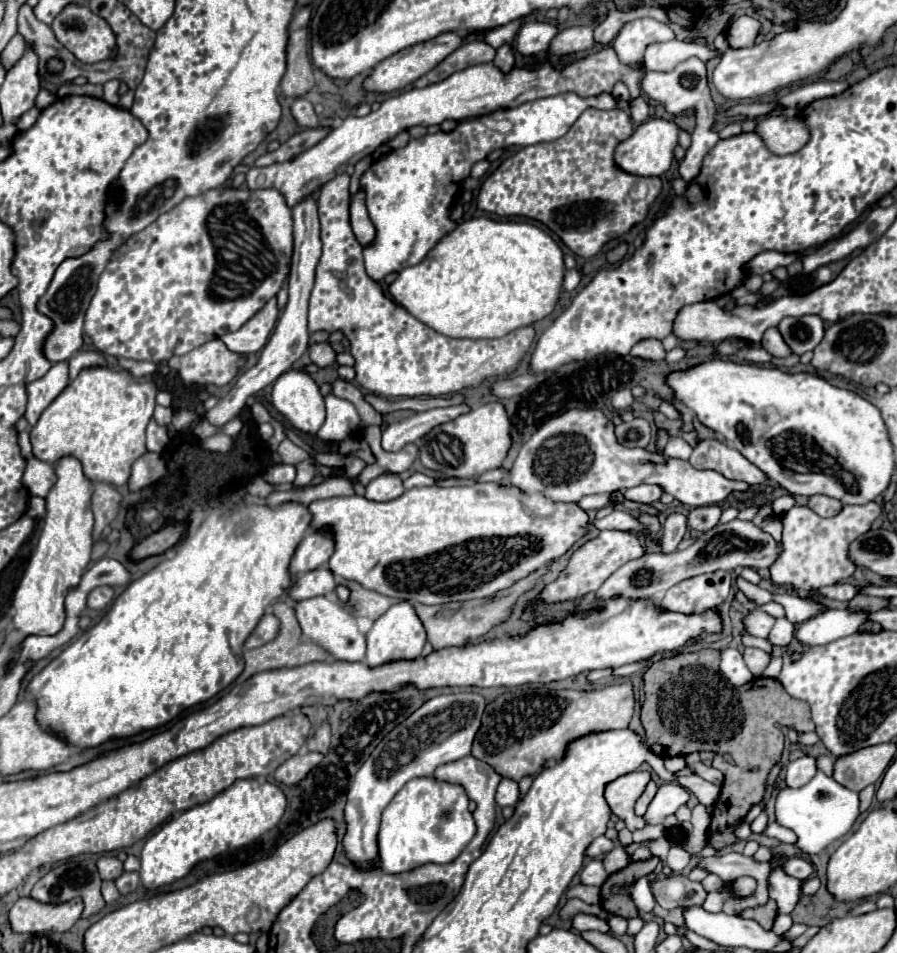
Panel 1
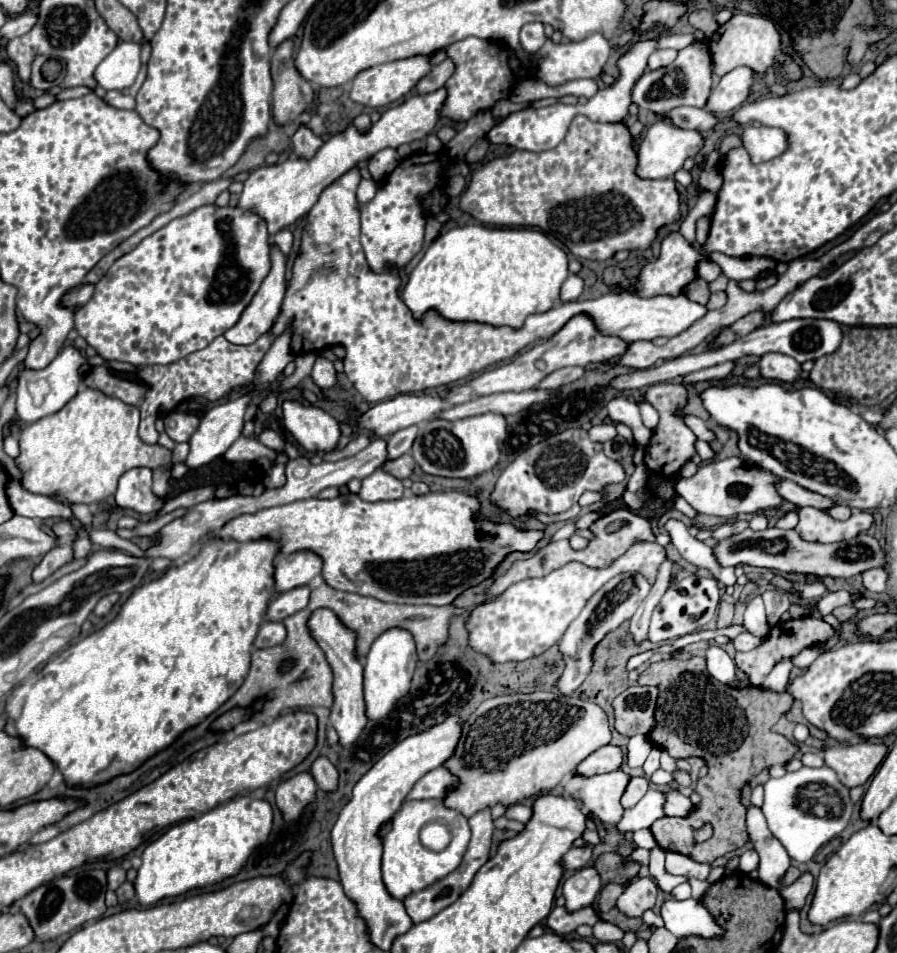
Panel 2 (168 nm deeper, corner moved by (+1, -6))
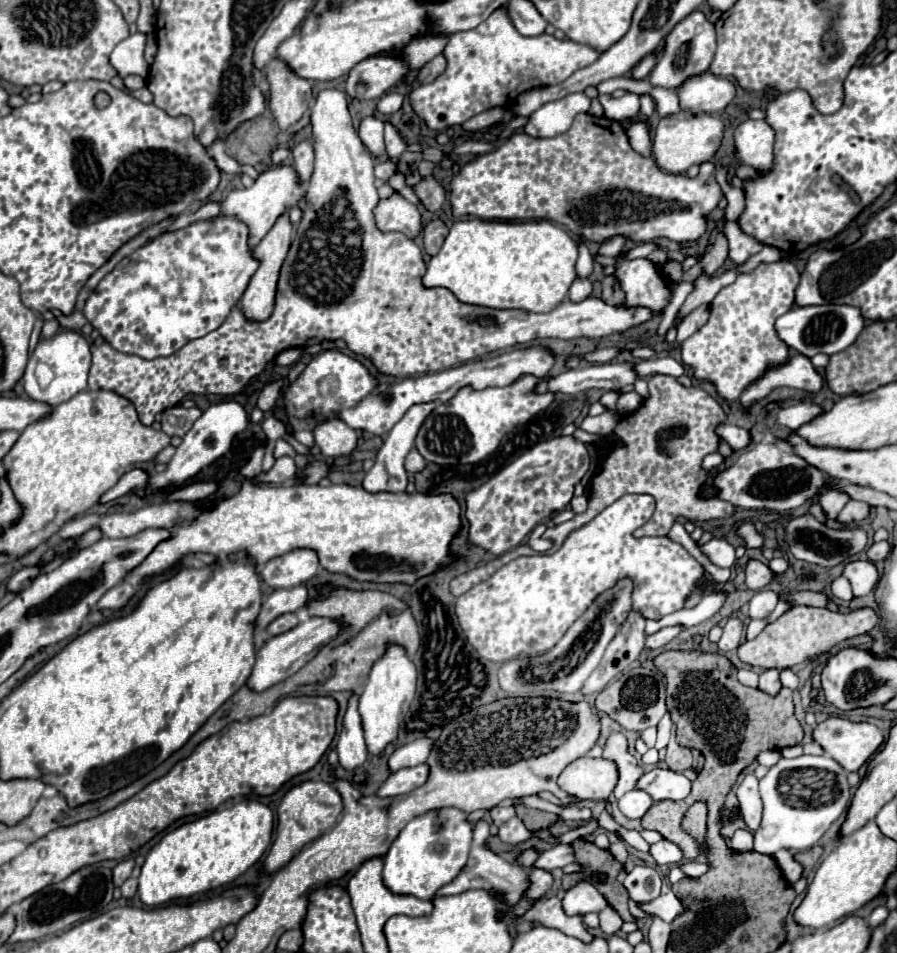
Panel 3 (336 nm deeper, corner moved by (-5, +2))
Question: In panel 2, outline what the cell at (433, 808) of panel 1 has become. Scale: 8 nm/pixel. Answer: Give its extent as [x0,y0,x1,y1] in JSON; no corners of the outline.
[382,800,470,900]

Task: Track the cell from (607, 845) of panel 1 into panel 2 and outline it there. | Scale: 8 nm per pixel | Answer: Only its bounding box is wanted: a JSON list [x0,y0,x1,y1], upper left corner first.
[560,846,592,872]

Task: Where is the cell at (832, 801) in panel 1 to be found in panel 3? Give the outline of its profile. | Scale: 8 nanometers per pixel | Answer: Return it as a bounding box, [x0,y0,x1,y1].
[754,756,852,856]

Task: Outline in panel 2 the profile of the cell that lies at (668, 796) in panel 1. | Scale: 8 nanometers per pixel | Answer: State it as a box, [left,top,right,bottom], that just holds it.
[618,788,664,832]

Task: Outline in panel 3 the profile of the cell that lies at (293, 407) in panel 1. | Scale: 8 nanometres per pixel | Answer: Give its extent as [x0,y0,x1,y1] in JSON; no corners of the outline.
[312,416,356,458]

